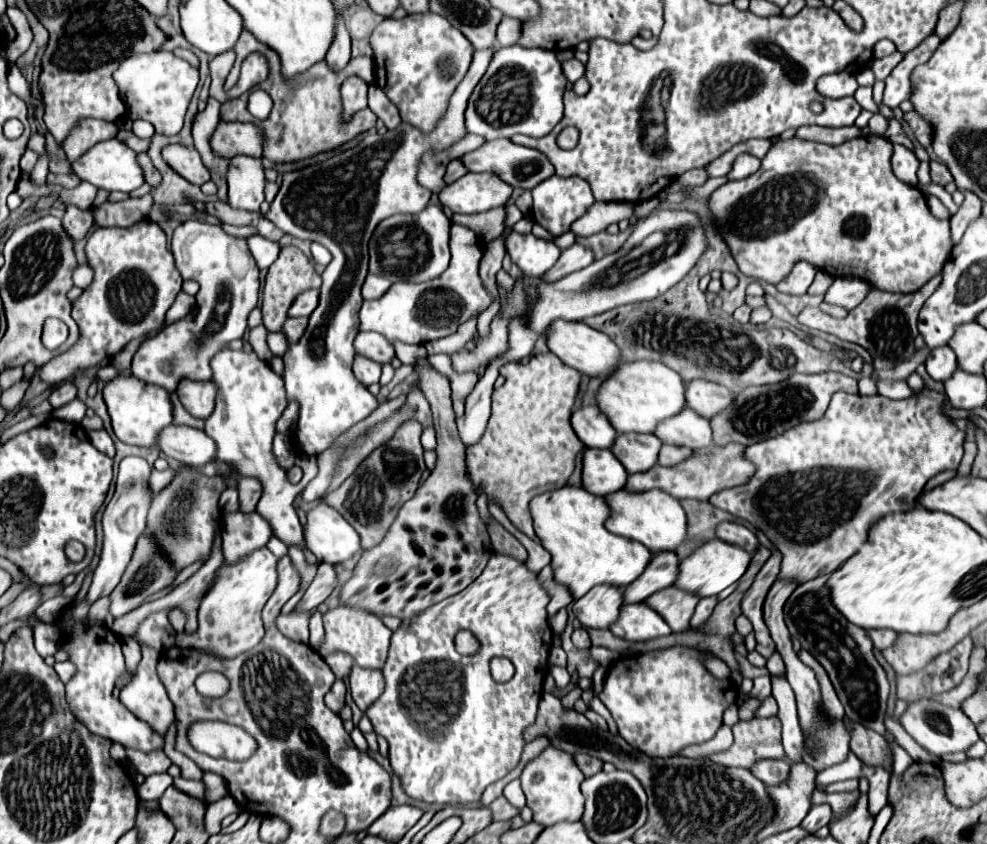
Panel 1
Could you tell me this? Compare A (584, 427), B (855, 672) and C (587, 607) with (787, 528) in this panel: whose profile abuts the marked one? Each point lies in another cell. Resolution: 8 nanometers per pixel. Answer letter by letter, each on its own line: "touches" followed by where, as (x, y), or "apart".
A: apart
B: touches (815, 577)
C: apart

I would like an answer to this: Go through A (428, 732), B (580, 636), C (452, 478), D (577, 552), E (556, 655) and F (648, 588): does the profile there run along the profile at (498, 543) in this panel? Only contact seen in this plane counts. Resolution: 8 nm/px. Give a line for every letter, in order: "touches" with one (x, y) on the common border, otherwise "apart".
A: touches (509, 555)
B: apart
C: touches (488, 535)
D: apart
E: apart
F: apart

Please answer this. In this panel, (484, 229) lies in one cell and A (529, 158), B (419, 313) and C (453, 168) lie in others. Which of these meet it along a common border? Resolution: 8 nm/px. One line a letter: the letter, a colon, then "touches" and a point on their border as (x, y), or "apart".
A: apart
B: touches (471, 228)
C: apart

